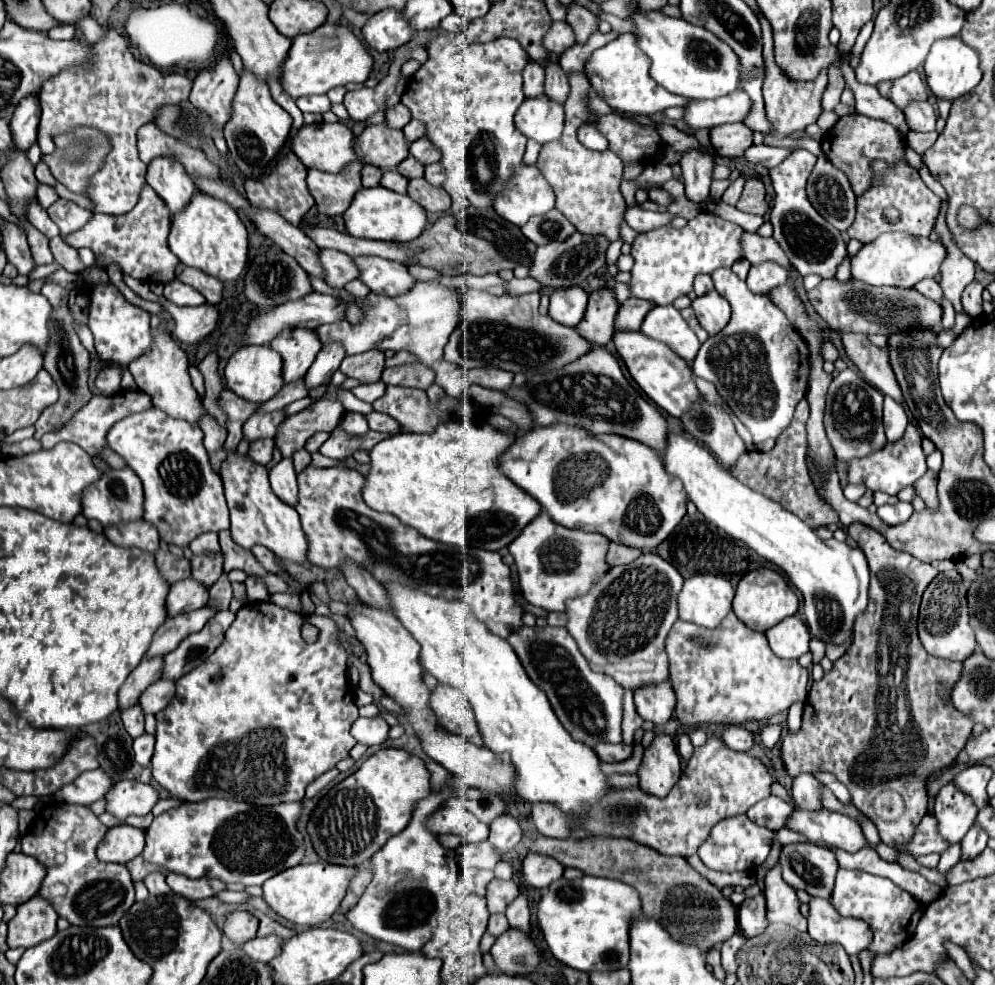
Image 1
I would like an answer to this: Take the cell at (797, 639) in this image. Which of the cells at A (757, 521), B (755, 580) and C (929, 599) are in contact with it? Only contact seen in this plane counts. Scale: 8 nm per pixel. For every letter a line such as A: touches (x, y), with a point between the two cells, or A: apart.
A: touches (807, 626)
B: touches (780, 621)
C: apart

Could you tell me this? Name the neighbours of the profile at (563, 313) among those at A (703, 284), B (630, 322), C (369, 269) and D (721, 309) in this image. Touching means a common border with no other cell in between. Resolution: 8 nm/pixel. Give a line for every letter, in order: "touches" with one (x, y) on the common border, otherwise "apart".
A: apart
B: apart
C: apart
D: apart

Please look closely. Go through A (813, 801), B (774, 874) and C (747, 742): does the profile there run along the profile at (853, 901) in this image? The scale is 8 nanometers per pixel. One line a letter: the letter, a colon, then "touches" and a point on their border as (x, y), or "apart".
A: apart
B: apart
C: apart

